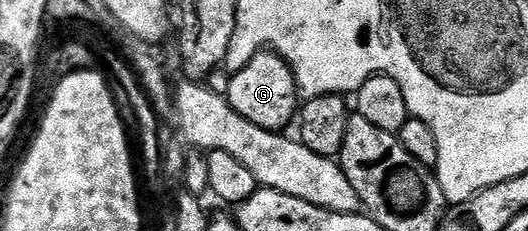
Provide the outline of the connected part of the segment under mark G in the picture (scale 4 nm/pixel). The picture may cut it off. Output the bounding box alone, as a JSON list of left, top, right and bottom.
[228,51,299,131]

